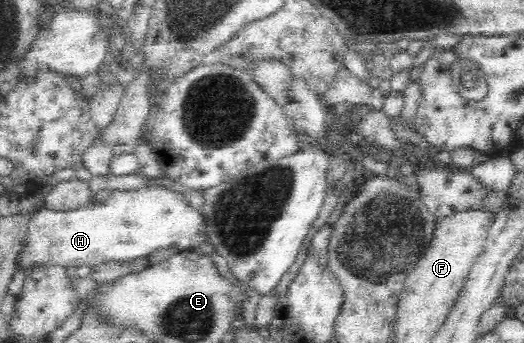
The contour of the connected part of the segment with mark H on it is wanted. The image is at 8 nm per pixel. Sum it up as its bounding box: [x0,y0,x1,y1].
[16,178,209,274]

